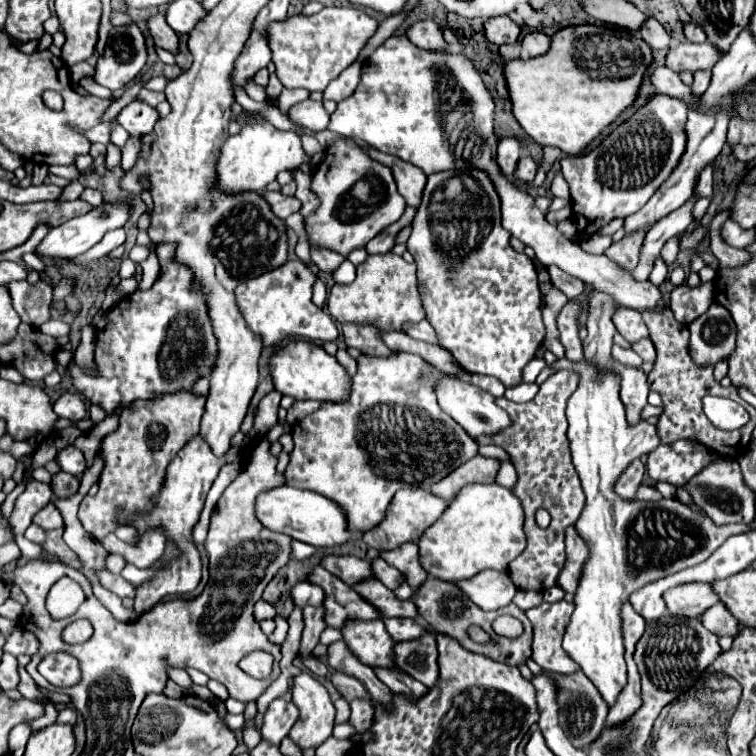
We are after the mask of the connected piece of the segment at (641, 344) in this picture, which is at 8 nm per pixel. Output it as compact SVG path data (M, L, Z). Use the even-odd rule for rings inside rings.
M643 338L639 342L633 342L631 350L635 350L645 362L655 362L656 360L656 350L650 338Z

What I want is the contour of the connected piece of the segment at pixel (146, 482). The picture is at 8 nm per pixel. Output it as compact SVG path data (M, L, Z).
M183 390L171 396L165 394L151 400L137 400L121 412L119 428L107 434L101 444L101 456L105 466L101 470L99 492L95 496L85 496L79 508L79 520L87 530L87 534L91 534L95 540L101 540L103 536L115 532L117 526L127 526L131 514L145 514L149 508L153 508L153 500L161 490L169 462L185 446L185 442L199 432L199 418L203 416L203 406L205 406L205 398L193 396L191 392Z

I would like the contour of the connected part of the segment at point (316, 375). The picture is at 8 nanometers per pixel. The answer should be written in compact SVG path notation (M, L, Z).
M289 342L271 358L271 376L275 390L295 400L317 402L345 402L351 392L351 378L335 356L329 356L321 346L311 342Z

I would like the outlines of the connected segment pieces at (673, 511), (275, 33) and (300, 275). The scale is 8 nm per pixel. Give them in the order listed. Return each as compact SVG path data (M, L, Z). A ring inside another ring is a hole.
M566 358L553 362L550 367L558 371L571 368L581 376L579 388L567 402L567 436L571 442L573 464L587 496L587 504L575 528L589 546L589 558L581 570L575 592L575 612L563 636L563 650L597 686L605 702L615 704L619 692L627 684L621 606L629 600L631 592L707 560L727 536L749 532L751 526L715 526L701 508L693 510L677 498L663 498L659 502L621 498L615 492L615 482L633 460L659 446L655 426L649 422L627 422L619 398L619 378L611 370L607 370L603 378L597 378L597 370L587 362L575 364Z
M323 8L313 16L293 16L287 22L269 26L269 46L273 50L273 64L285 88L325 90L347 66L351 66L365 42L375 34L379 22L359 8Z
M289 260L281 268L255 276L237 286L235 302L247 328L263 340L263 348L275 348L283 340L303 336L309 340L335 340L339 336L335 322L311 302L315 274L301 260Z

